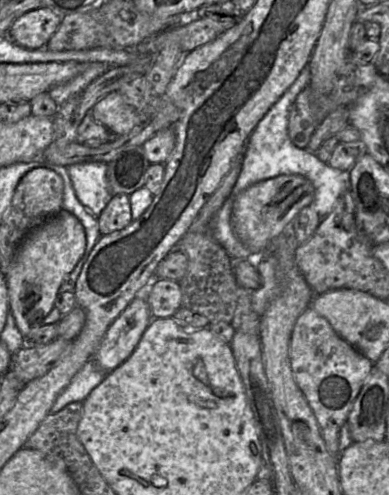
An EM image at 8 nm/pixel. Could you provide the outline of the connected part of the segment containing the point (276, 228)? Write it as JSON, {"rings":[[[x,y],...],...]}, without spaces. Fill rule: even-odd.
{"rings":[[[280,175],[260,181],[243,190],[235,199],[231,214],[233,230],[251,254],[267,253],[265,250],[292,225],[298,213],[310,205],[313,198],[313,184],[301,175]]]}

